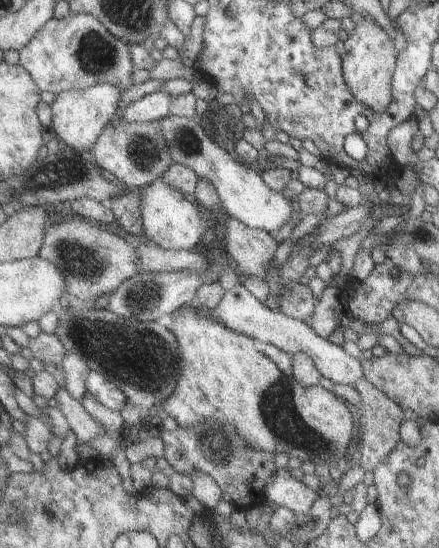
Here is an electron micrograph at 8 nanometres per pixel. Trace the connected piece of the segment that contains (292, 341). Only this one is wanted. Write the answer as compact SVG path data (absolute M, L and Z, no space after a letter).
M239 283L232 290L227 291L225 299L219 304L219 307L215 309L205 307L205 312L215 316L217 320L221 320L221 324L231 326L233 330L237 330L241 334L247 334L267 344L273 344L293 355L297 352L309 354L315 360L315 364L322 371L322 374L335 383L355 385L366 377L363 359L350 356L342 345L334 344L327 338L319 336L307 322L289 317L280 310L273 310L269 306L265 306L243 284Z

